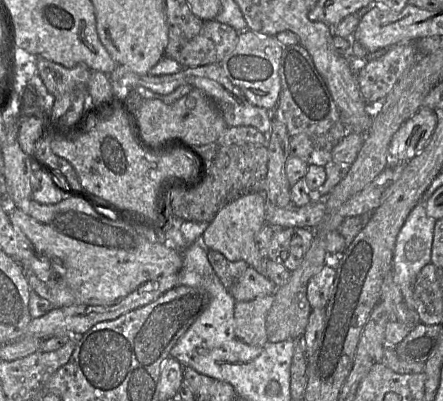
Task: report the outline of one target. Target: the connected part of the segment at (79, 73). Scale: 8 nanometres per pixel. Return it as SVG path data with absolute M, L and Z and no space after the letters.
M37 56L37 69L47 92L54 98L75 88L87 87L91 75L91 70L85 64L67 68L42 56Z

